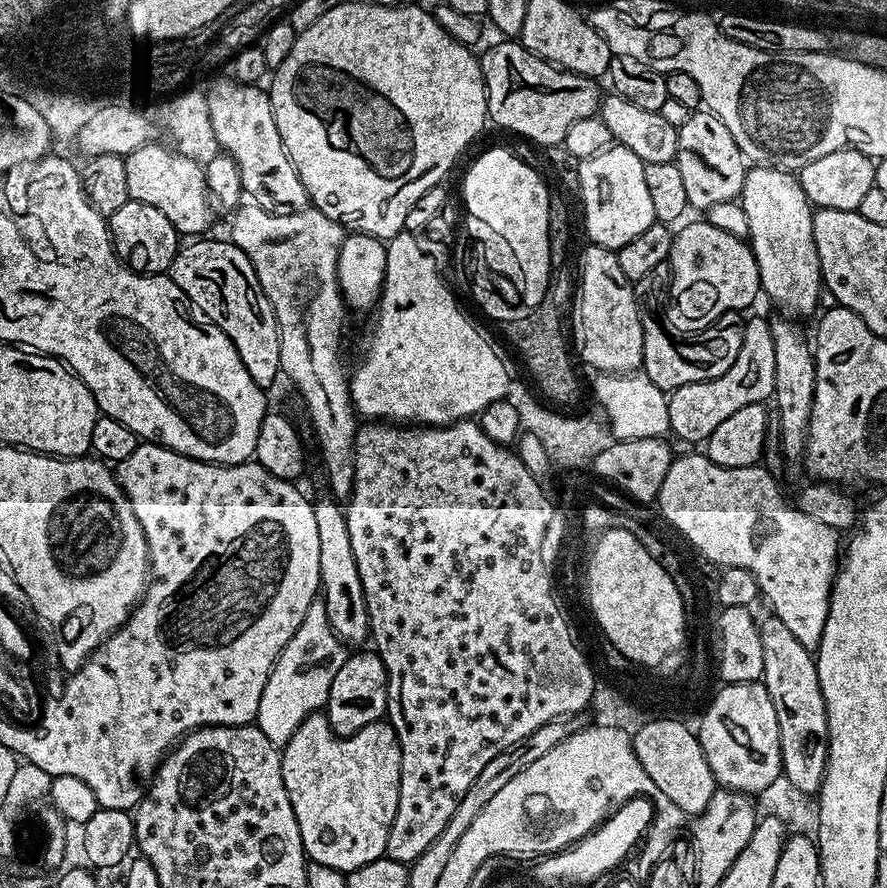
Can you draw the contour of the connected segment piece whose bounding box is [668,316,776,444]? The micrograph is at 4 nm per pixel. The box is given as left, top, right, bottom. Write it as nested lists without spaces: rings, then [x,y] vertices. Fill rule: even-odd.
[[[760,316],[747,317],[744,320],[744,333],[742,334],[742,350],[738,350],[738,358],[734,358],[734,366],[726,370],[713,380],[703,380],[687,384],[681,388],[671,389],[668,396],[668,409],[670,410],[671,435],[681,436],[684,440],[696,444],[707,441],[714,430],[730,414],[742,410],[742,406],[751,404],[764,404],[773,399],[774,390],[774,346],[772,345],[771,331],[766,330],[766,320]]]

